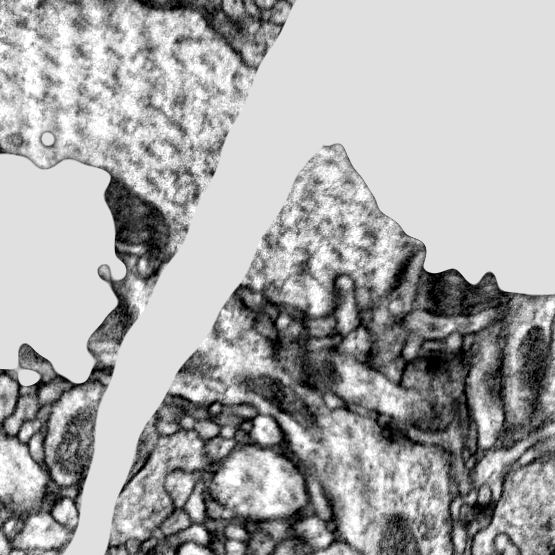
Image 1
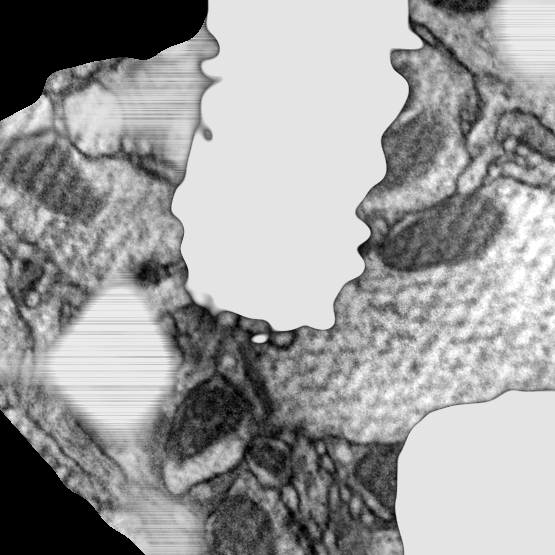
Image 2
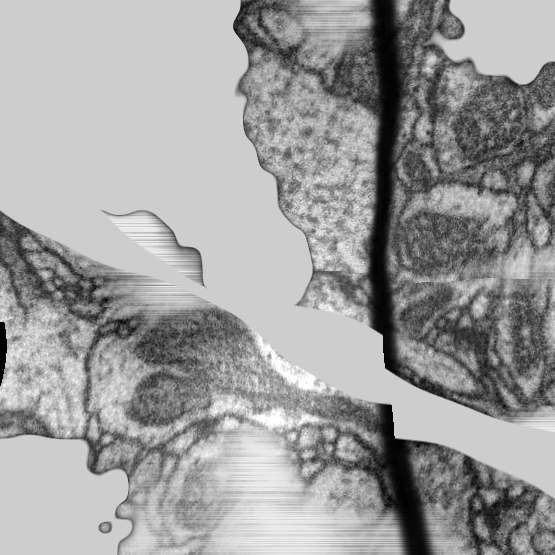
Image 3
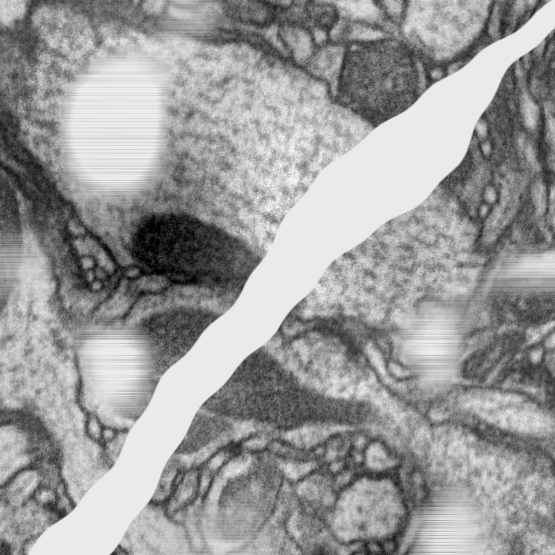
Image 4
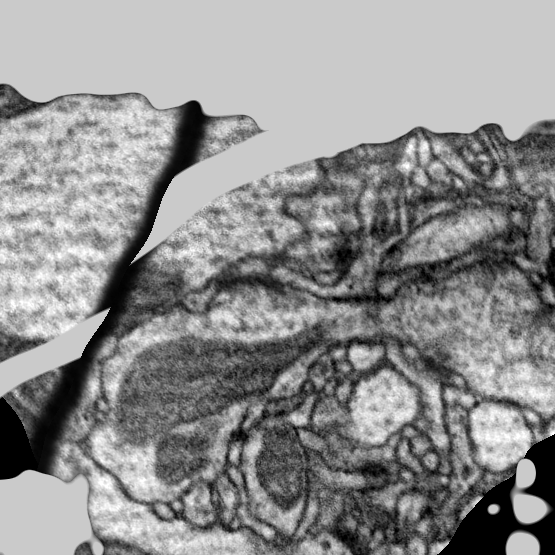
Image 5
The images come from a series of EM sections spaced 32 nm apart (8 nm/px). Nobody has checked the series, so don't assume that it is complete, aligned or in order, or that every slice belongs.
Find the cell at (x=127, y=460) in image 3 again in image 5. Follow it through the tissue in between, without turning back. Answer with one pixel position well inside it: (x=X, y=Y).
(x=199, y=507)

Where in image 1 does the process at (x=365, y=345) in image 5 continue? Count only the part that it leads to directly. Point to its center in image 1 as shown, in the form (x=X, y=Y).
(x=267, y=434)

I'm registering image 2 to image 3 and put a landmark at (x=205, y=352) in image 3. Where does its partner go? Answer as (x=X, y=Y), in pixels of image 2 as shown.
(x=395, y=147)

